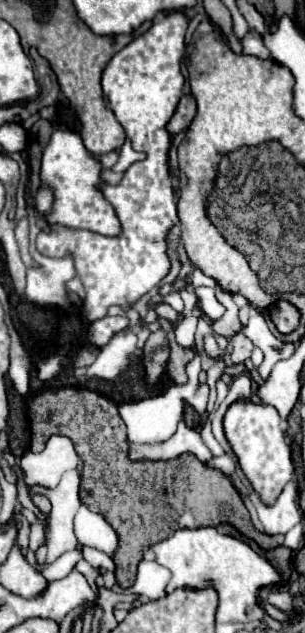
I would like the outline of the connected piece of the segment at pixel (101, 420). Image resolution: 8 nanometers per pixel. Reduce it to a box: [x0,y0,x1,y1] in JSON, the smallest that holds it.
[29,387,283,587]

